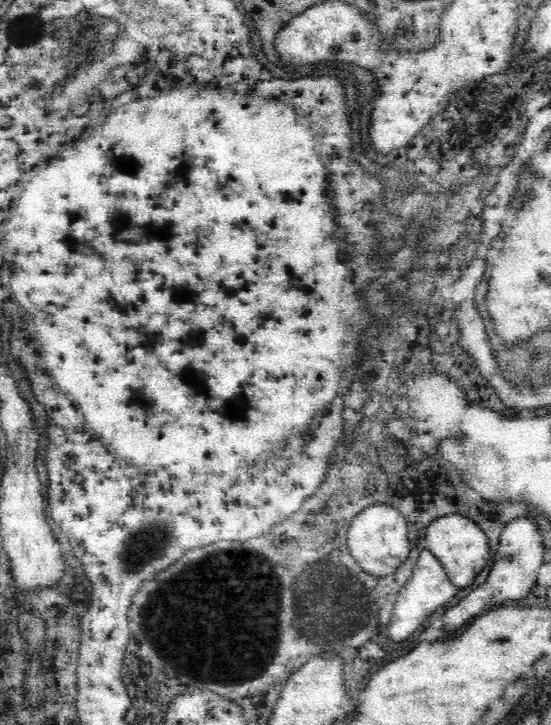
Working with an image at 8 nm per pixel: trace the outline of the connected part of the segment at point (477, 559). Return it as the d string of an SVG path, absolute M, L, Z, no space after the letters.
M450 514L444 518L434 520L426 528L426 548L441 560L442 567L449 575L458 588L464 588L474 582L474 578L480 574L480 571L486 566L486 559L489 556L488 540L484 532L468 518L460 514Z

